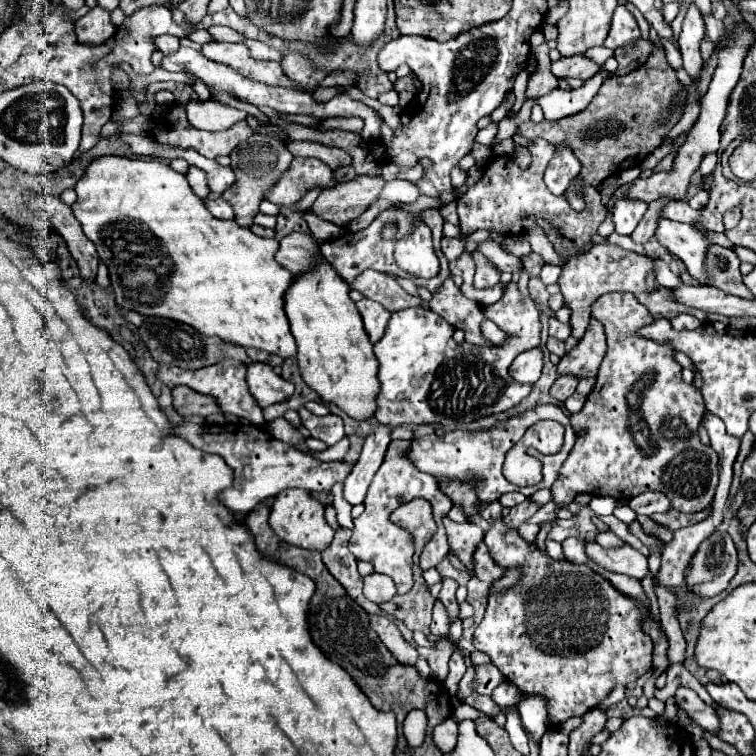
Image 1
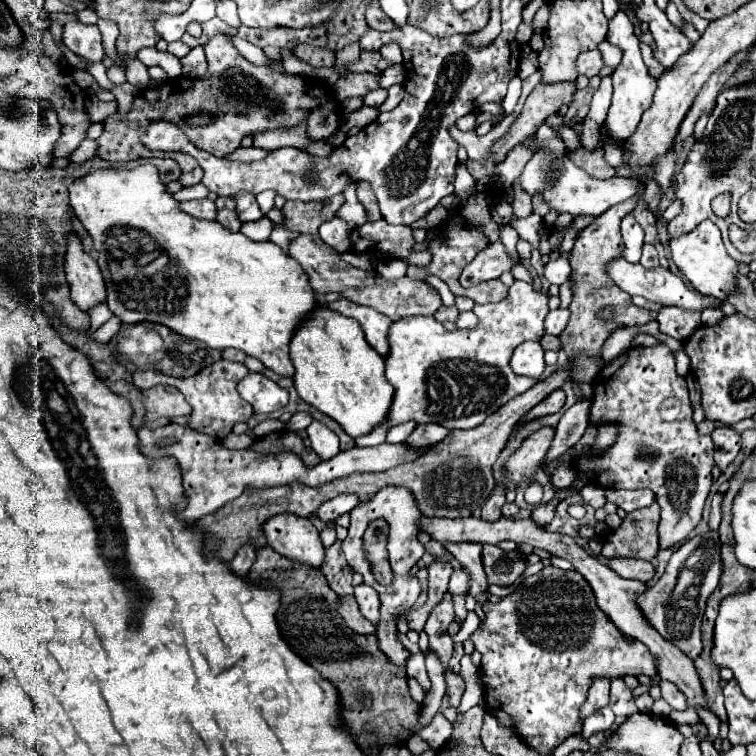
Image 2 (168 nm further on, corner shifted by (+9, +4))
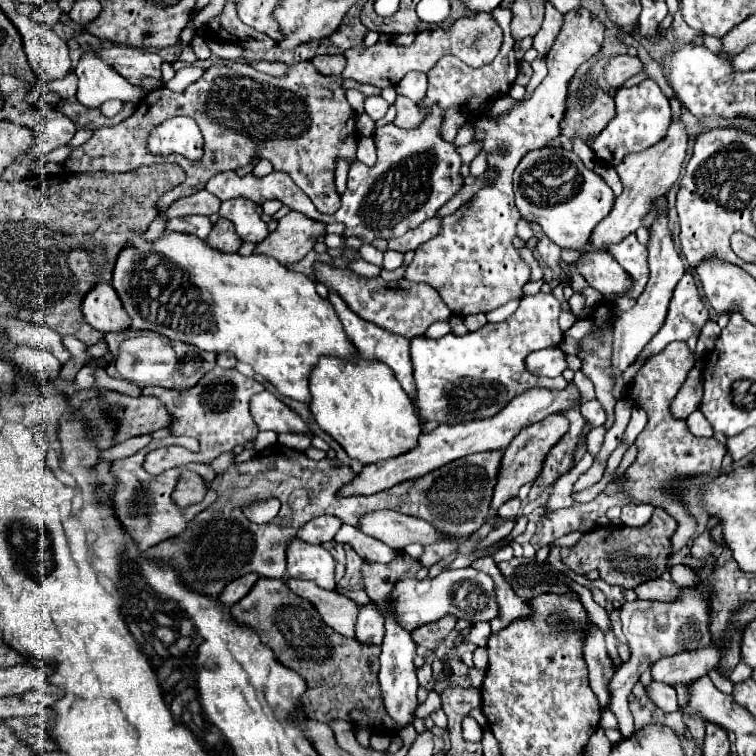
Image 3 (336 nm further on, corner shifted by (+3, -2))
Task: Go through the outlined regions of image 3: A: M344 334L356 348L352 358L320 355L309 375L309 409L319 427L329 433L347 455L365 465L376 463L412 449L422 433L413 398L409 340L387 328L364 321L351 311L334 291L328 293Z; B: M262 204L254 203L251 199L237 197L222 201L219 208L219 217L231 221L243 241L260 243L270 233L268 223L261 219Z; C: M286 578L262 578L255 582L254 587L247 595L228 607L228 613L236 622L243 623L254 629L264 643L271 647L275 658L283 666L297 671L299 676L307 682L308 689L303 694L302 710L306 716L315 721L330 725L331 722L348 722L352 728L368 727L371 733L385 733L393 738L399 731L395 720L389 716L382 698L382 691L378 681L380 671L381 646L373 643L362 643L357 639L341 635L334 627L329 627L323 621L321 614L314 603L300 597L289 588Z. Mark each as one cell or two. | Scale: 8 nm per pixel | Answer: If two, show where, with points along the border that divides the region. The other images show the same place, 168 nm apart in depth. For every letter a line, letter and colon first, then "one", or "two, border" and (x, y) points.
A: two, border (356, 350), (364, 357), (377, 358), (384, 362), (393, 372), (403, 390), (412, 399)
B: one
C: one

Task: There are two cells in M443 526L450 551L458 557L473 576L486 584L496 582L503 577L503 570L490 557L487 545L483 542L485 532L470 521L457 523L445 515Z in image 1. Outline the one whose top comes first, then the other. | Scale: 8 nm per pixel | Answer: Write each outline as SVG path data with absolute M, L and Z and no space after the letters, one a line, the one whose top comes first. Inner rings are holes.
M445 515L443 526L450 546L450 551L458 557L469 572L473 572L472 556L477 545L483 542L485 532L483 529L470 521L457 523Z
M484 542L477 545L472 556L472 562L472 575L486 584L494 583L503 577L502 568L490 557L487 545Z

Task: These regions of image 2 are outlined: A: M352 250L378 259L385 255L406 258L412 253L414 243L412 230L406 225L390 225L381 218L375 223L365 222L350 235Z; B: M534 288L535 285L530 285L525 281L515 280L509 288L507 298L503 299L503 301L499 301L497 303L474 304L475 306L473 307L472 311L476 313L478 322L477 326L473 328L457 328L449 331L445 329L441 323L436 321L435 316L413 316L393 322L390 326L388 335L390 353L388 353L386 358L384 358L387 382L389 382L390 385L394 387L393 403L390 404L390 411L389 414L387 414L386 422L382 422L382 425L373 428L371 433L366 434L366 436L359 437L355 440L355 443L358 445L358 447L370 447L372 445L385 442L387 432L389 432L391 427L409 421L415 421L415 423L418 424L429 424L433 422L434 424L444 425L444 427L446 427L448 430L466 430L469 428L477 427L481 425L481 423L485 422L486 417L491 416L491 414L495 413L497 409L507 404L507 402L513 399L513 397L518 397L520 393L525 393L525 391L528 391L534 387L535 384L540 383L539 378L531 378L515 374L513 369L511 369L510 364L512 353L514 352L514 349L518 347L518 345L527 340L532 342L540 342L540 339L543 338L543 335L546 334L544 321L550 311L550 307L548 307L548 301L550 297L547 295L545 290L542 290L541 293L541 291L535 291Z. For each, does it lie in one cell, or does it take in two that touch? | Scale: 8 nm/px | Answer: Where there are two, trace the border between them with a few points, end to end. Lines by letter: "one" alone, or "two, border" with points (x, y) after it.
A: one
B: one

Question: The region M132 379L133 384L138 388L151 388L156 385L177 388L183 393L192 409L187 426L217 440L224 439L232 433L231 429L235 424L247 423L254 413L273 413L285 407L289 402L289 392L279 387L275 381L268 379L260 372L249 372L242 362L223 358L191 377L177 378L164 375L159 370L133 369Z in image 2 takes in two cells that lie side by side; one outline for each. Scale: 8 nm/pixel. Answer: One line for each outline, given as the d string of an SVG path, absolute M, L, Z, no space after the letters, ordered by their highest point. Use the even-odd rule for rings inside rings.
M220 358L191 377L177 378L164 375L159 370L133 369L132 379L133 384L138 388L151 388L156 387L156 385L167 385L177 388L177 390L183 393L185 400L187 400L192 409L187 426L193 428L194 431L220 440L227 437L229 433L232 433L231 429L233 429L235 424L247 423L250 419L249 417L254 414L253 407L250 407L240 397L237 389L238 383L249 373L249 369L242 362Z
M250 372L237 385L240 397L250 407L254 413L273 413L277 409L282 409L289 402L289 392L268 379L260 372Z

